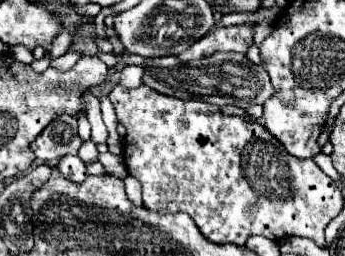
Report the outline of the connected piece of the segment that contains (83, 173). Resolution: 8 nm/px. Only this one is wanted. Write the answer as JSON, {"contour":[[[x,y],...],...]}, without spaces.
{"contour":[[[77,155],[63,157],[63,159],[57,163],[57,167],[59,167],[59,171],[61,171],[67,179],[71,179],[71,181],[75,181],[75,183],[83,183],[83,181],[87,179],[87,175],[89,175],[85,163],[83,163]]]}

